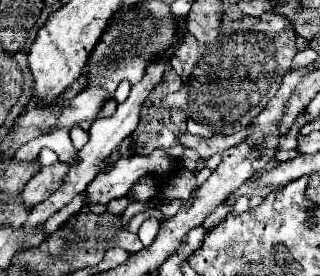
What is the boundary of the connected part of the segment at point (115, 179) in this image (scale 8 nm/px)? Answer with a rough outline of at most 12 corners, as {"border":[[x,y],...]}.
{"border":[[166,151],[120,157],[86,189],[92,203],[124,197],[146,173],[172,167]]}

